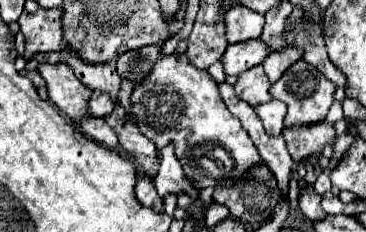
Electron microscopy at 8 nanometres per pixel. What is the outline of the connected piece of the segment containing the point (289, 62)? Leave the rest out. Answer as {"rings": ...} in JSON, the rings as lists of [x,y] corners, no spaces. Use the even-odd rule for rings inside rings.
{"rings":[[[289,46],[285,52],[279,52],[279,54],[271,54],[265,58],[263,62],[263,68],[265,68],[265,74],[271,82],[275,82],[289,66],[293,66],[297,60],[303,58],[303,50],[301,48],[293,48]]]}

